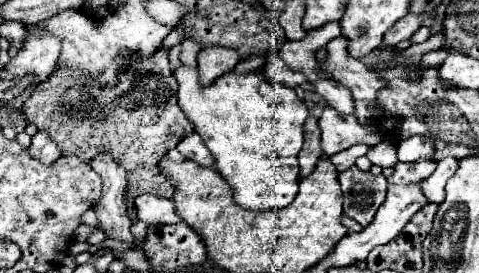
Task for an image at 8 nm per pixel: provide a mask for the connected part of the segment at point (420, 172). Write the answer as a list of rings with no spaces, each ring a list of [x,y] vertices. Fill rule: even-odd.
[[[420,160],[420,162],[412,162],[412,164],[404,164],[398,162],[394,166],[394,174],[388,178],[390,184],[406,184],[406,182],[418,182],[428,178],[434,170],[436,170],[436,162],[434,160]]]

